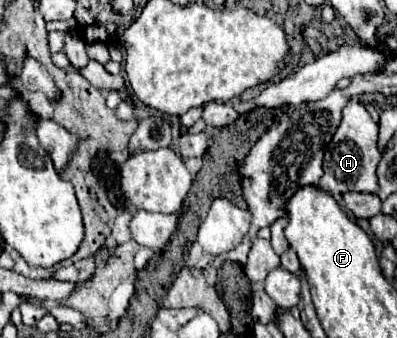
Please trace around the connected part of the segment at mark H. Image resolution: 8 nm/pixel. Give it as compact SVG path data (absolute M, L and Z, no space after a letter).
M352 98L342 110L342 122L330 140L324 154L324 176L318 186L330 194L346 194L346 192L378 192L376 166L380 162L378 150L378 124L372 120L368 110Z

